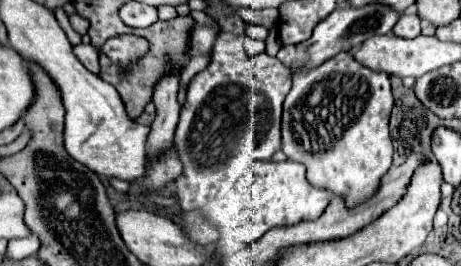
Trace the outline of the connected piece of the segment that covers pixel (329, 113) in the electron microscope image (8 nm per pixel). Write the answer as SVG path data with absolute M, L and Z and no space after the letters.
M340 52L336 54L334 58L326 60L324 64L312 68L312 70L304 70L300 66L292 66L294 68L294 74L292 74L292 90L288 92L286 100L284 100L284 114L282 114L282 152L288 156L288 160L296 160L296 162L304 162L306 168L308 168L308 180L314 184L314 186L322 186L322 188L328 188L332 194L342 194L346 196L346 202L348 206L356 206L360 202L364 202L366 198L370 198L376 188L378 188L378 182L380 182L380 176L384 176L392 164L392 140L390 140L390 132L388 132L388 122L390 122L390 112L392 112L392 106L394 106L394 96L392 96L392 88L390 88L390 74L386 72L374 72L366 66L362 66L358 60L354 60L354 56L350 52Z

